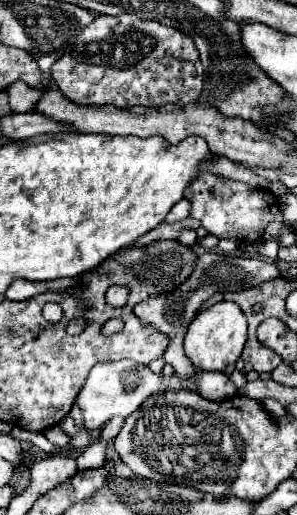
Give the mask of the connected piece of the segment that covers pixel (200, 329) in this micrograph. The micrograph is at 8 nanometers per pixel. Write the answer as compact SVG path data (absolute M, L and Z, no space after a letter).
M222 300L212 308L196 314L184 338L184 352L198 370L224 372L228 364L236 364L240 360L244 344L246 344L246 318L242 310L234 306L234 302Z

